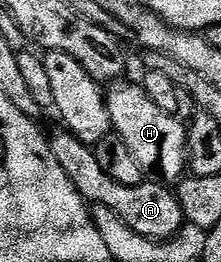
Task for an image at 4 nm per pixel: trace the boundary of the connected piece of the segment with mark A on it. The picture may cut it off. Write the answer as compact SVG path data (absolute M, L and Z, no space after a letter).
M65 127L50 130L49 140L53 156L57 158L57 163L61 163L61 168L65 170L65 175L69 175L69 183L77 187L77 191L83 200L92 206L100 205L109 207L121 223L128 225L137 235L148 237L151 241L160 243L170 241L185 222L181 203L174 192L171 193L166 184L160 183L154 179L145 179L137 187L125 187L125 183L117 183L117 179L109 179L105 171L101 171L101 163L97 163L97 155L94 148L89 145L83 145L77 135L73 135Z

